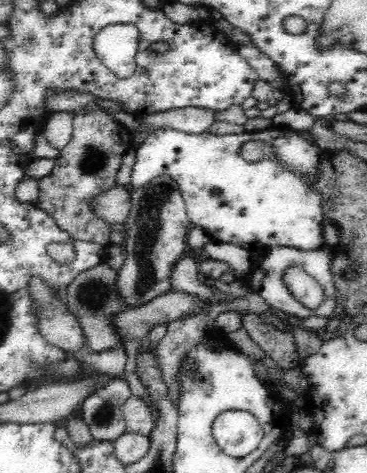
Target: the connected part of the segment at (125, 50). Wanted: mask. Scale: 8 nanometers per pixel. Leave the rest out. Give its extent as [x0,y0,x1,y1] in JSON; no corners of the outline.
[93,25,139,77]

